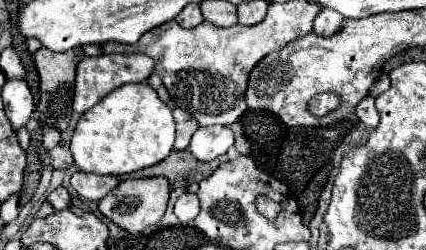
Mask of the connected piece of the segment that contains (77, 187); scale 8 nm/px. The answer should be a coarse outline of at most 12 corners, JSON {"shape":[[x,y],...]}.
{"shape":[[74,173],[72,189],[100,201],[120,181],[112,175]]}

